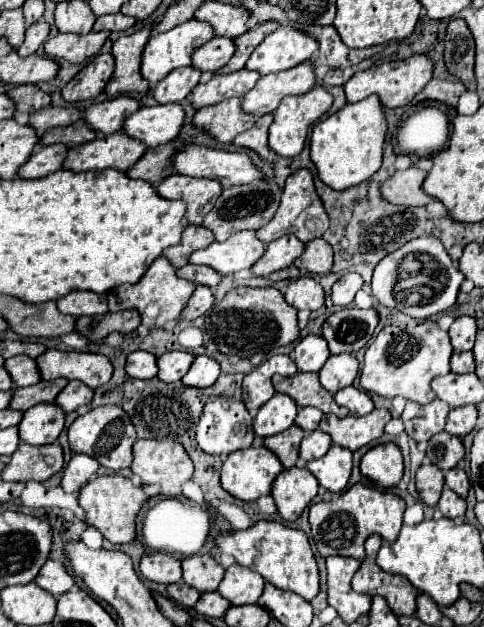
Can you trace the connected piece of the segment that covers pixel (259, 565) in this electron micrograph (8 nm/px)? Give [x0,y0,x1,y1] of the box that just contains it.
[217,522,319,602]

